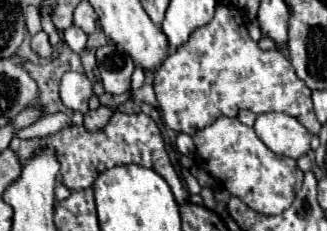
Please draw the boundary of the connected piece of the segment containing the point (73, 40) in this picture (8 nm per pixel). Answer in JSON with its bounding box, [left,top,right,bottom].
[64,26,88,54]

